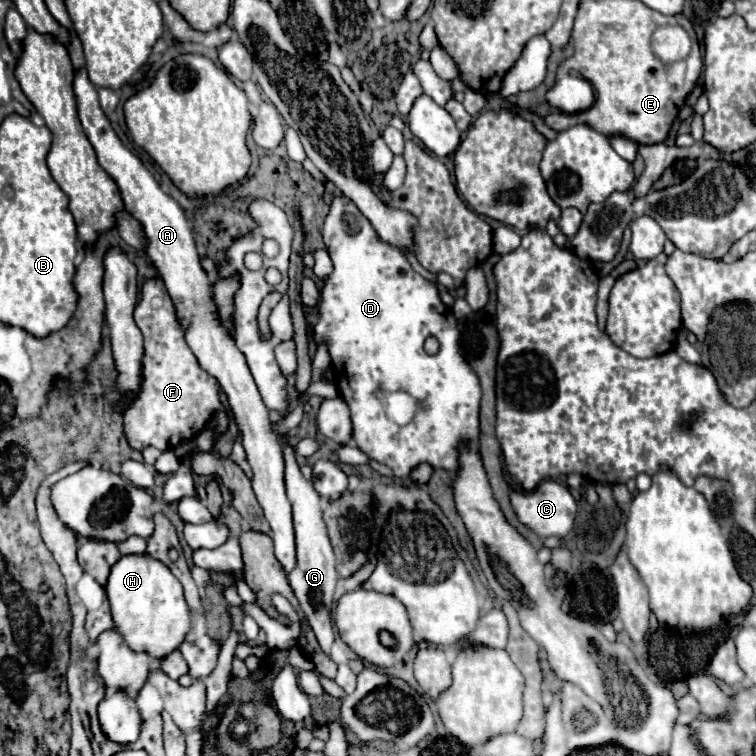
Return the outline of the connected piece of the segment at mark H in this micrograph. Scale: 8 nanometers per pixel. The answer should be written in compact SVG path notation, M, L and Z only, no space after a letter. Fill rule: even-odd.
M126 554L112 568L106 584L116 630L132 650L144 650L158 660L176 650L190 630L190 610L184 600L180 580L166 564L144 554Z

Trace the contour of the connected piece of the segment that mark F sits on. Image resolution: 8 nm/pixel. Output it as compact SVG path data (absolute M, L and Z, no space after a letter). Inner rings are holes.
M152 278L142 288L142 300L138 302L138 328L144 336L144 358L142 358L142 384L140 390L134 394L134 400L130 400L128 408L124 410L124 436L134 450L144 450L146 446L154 446L158 450L172 450L178 446L180 440L184 440L184 424L189 420L208 422L213 413L220 408L219 393L221 391L218 382L204 372L198 366L198 360L190 352L188 344L184 342L184 332L176 320L172 300L164 288L164 282L160 278Z

